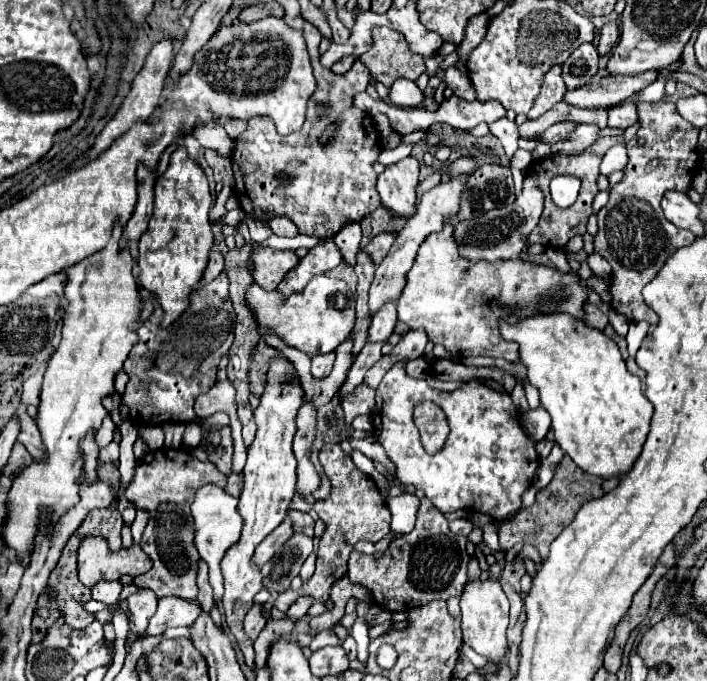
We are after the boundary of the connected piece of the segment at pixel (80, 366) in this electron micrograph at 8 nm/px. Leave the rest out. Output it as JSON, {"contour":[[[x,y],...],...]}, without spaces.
{"contour":[[[116,225],[114,233],[104,249],[100,249],[100,263],[84,259],[66,269],[68,283],[64,297],[68,301],[62,309],[62,341],[50,359],[44,375],[38,407],[38,427],[42,441],[48,449],[44,461],[34,461],[24,469],[8,493],[8,521],[2,529],[6,547],[18,553],[30,555],[36,535],[40,511],[38,507],[50,507],[54,511],[52,521],[78,501],[78,477],[84,469],[80,443],[88,431],[96,431],[108,411],[102,405],[102,397],[114,393],[114,375],[122,369],[132,345],[138,341],[136,333],[128,329],[140,315],[138,285],[132,275],[132,257],[128,249],[118,247],[122,227]]]}

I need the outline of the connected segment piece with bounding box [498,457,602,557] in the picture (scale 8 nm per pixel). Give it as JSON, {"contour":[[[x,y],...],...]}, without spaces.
{"contour":[[[564,457],[564,461],[556,469],[556,475],[554,475],[552,483],[536,495],[534,505],[522,509],[512,521],[508,521],[506,525],[502,525],[498,529],[500,545],[504,549],[512,549],[516,543],[530,543],[530,545],[536,545],[540,549],[542,557],[546,557],[550,543],[574,519],[574,515],[578,513],[578,509],[586,501],[598,499],[602,495],[600,493],[602,491],[600,485],[602,485],[600,477],[592,477],[592,475],[584,473],[576,463],[572,463],[568,457]]]}

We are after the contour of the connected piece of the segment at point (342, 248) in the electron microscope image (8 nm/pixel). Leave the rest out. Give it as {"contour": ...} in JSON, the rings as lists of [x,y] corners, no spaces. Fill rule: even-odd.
{"contour":[[[348,223],[336,237],[334,237],[334,243],[342,255],[342,261],[350,267],[356,265],[356,255],[360,251],[360,239],[362,239],[362,233],[360,233],[360,225],[356,223]]]}

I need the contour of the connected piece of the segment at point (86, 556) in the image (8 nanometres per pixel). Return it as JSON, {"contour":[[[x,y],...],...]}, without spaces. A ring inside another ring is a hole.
{"contour":[[[84,537],[78,547],[78,579],[86,587],[94,587],[102,579],[120,579],[124,575],[138,577],[152,567],[150,557],[142,547],[110,551],[106,539]]]}

